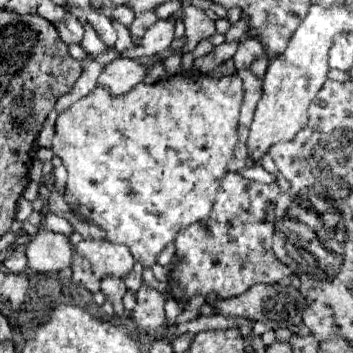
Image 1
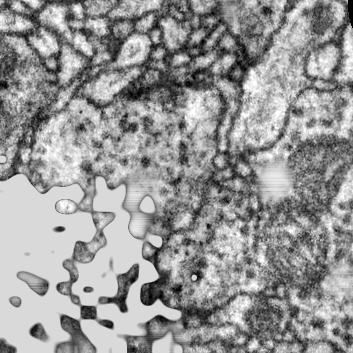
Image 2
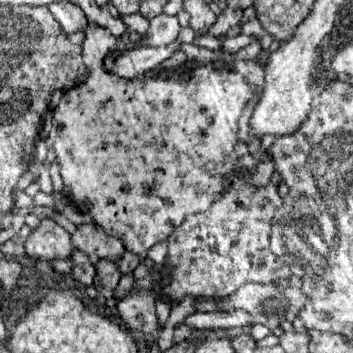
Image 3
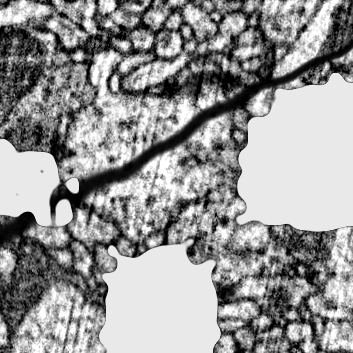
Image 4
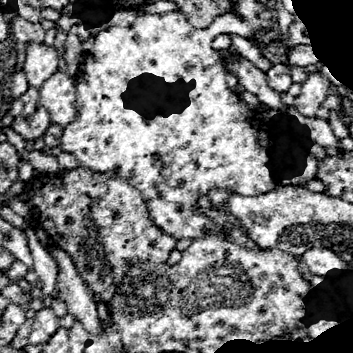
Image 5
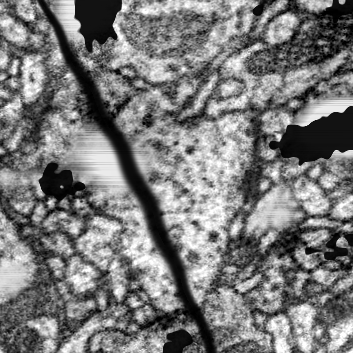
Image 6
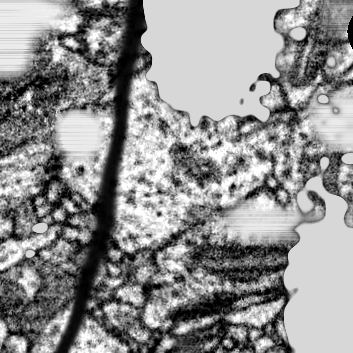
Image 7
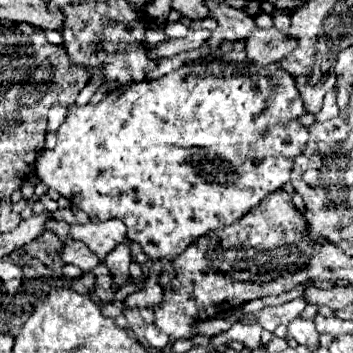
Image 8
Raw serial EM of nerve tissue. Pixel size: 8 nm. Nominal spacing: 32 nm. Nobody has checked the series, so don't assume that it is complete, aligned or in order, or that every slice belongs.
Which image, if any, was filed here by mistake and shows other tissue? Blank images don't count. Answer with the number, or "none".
none

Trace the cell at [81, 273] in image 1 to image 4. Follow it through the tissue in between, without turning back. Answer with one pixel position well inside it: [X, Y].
[84, 262]

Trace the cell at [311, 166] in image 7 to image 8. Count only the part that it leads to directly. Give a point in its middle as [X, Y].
[350, 183]

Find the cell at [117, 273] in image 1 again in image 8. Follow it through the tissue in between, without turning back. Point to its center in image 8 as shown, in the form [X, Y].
[102, 237]

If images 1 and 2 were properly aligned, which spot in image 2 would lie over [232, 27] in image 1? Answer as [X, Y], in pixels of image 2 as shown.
[208, 38]

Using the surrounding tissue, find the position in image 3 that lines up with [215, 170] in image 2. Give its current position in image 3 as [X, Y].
[234, 157]

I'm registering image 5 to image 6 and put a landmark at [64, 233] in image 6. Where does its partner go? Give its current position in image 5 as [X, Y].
[34, 114]

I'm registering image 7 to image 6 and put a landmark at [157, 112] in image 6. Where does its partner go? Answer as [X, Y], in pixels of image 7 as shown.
[242, 162]

